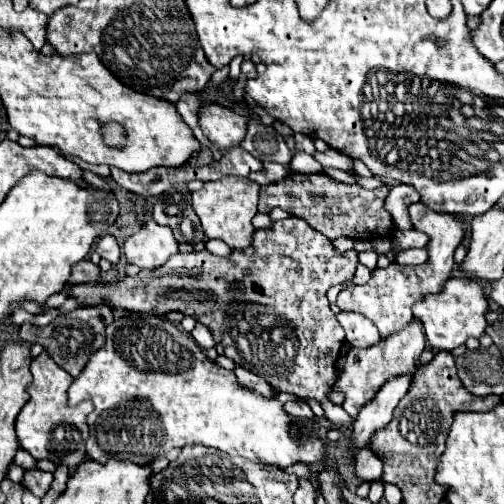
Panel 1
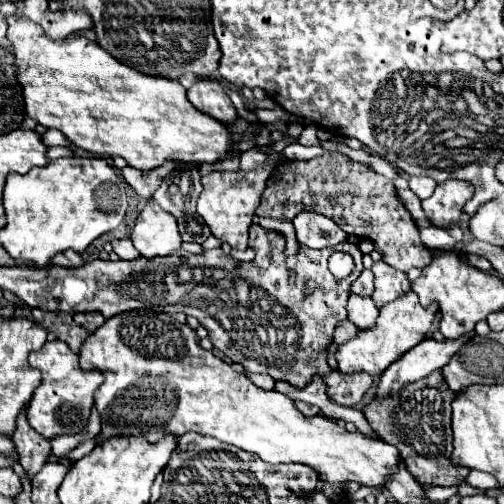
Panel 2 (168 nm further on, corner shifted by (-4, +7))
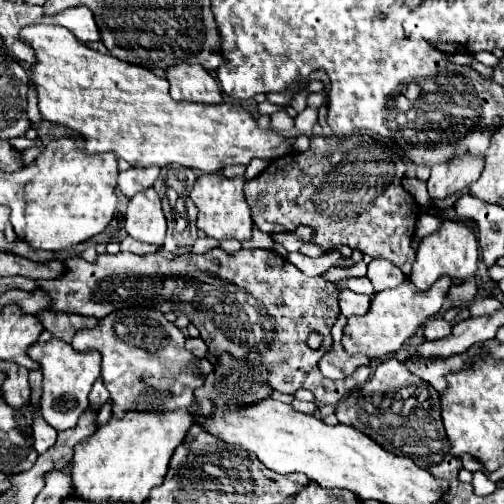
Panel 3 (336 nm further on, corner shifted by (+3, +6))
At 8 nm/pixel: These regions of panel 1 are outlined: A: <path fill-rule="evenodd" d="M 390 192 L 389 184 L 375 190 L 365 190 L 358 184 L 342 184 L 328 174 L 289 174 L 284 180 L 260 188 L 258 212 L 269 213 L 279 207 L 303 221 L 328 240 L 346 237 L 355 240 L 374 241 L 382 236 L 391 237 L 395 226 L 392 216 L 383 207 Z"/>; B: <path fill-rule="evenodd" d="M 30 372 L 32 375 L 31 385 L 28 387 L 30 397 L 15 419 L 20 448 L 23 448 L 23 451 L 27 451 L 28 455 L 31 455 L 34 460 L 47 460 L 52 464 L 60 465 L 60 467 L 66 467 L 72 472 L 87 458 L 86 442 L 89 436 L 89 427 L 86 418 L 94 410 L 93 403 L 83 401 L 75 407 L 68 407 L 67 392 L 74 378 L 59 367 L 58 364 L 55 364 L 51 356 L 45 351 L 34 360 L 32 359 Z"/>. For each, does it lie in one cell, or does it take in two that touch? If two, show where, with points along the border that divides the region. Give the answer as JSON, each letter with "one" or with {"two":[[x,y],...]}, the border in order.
{"A":"one","B":"one"}

